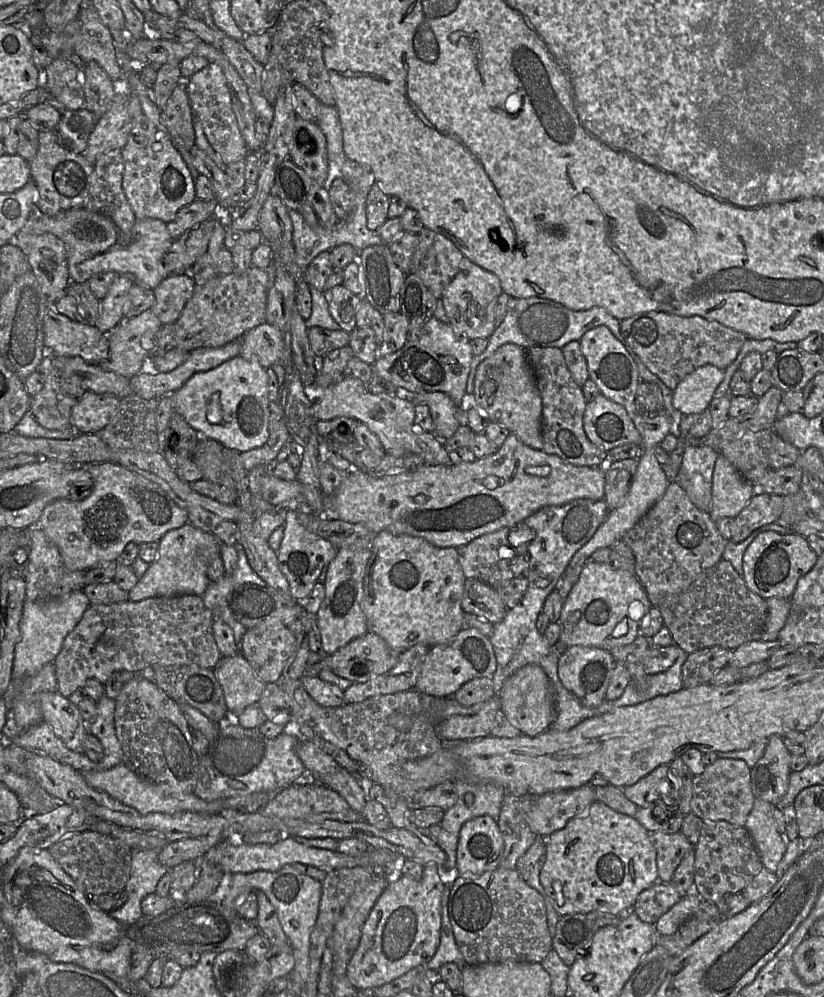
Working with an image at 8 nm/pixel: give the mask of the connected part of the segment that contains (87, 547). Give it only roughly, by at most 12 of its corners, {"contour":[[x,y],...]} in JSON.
{"contour":[[83,467],[79,501],[37,524],[69,570],[159,542],[187,511],[140,474]]}

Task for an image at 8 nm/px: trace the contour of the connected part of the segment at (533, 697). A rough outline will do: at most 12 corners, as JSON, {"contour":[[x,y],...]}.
{"contour":[[528,664],[498,693],[521,734],[535,737],[555,718],[544,669]]}

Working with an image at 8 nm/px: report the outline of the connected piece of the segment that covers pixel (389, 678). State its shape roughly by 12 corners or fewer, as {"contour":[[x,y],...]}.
{"contour":[[417,644],[388,672],[352,683],[345,704],[415,689],[430,646]]}

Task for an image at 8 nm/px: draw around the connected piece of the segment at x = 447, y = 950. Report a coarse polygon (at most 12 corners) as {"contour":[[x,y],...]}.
{"contour":[[444,885],[441,939],[435,955],[424,964],[438,971],[454,962],[464,967],[449,918],[451,888]]}

